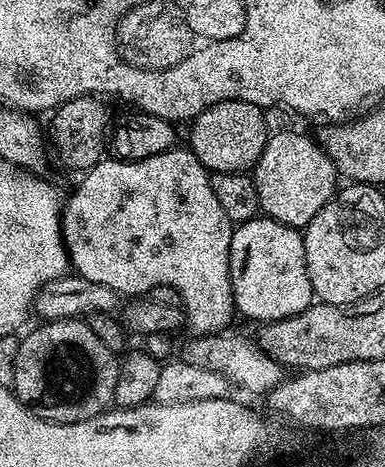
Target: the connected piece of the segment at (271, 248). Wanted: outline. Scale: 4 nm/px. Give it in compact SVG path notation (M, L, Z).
M255 217L249 219L247 223L237 224L232 233L232 245L230 246L230 280L237 314L255 319L255 324L271 323L277 319L292 317L300 313L310 306L314 299L314 290L308 281L302 231L269 217Z

